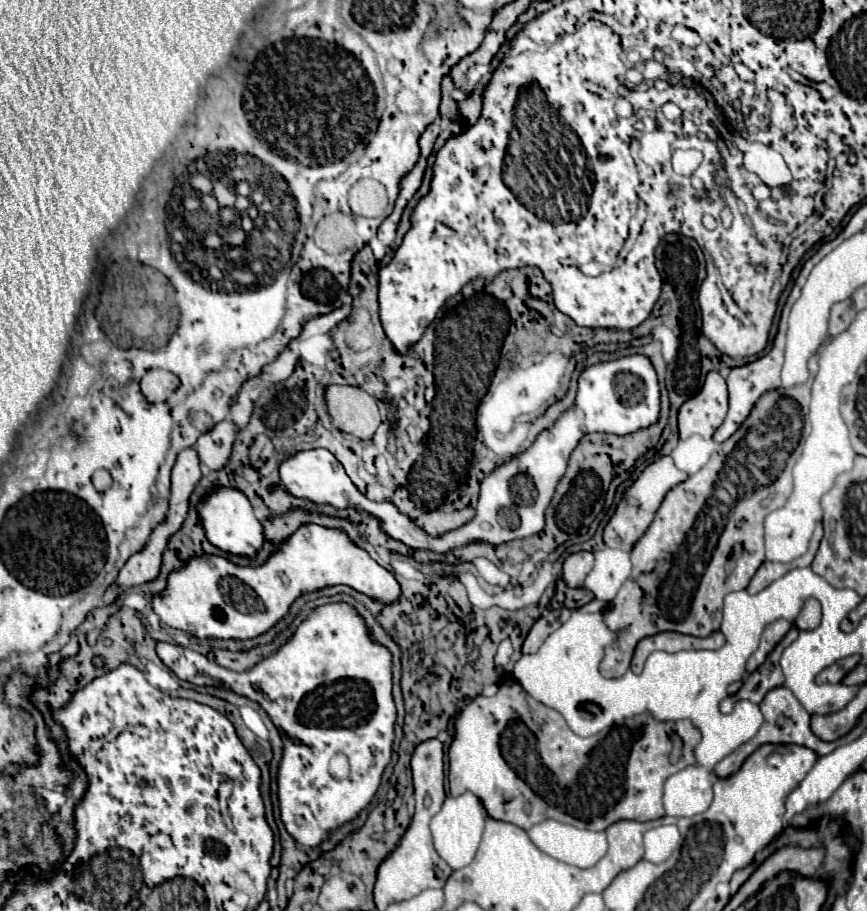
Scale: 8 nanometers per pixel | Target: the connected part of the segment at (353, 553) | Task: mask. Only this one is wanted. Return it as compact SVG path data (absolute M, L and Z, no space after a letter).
M301 525L261 567L237 567L231 561L215 555L189 559L181 571L169 575L167 589L153 597L153 611L169 627L191 633L199 639L253 639L285 619L293 601L303 593L313 593L335 585L347 585L383 605L391 605L401 597L401 587L395 575L377 565L363 549L355 547L345 533L319 525Z

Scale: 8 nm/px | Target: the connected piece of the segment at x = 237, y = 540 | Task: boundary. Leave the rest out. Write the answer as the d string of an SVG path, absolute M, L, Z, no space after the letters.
M217 487L203 501L205 503L199 507L199 517L201 517L201 523L205 527L209 543L219 547L225 553L253 559L261 551L261 545L265 541L265 533L263 533L261 523L257 521L255 513L253 513L253 507L251 507L249 499L237 489Z

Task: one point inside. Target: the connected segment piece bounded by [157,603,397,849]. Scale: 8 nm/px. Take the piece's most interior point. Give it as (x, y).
(328, 690)

